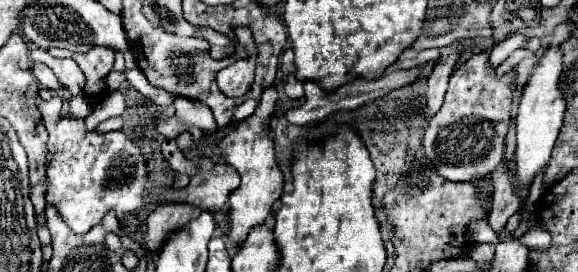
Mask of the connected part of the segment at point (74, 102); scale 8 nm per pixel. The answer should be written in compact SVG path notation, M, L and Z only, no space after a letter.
M83 94L73 96L69 100L69 118L85 118L91 114L91 110L93 110L93 106L89 100L85 100Z

